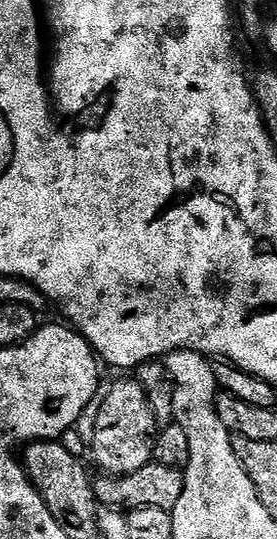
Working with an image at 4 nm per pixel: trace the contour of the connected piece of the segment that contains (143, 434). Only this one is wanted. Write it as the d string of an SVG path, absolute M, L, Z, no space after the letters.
M134 378L128 380L119 380L107 393L102 393L101 399L97 404L95 412L95 429L89 441L89 456L95 459L95 464L100 469L100 473L108 476L124 476L125 474L133 474L133 470L141 470L141 466L152 463L153 449L155 447L155 433L157 425L155 423L155 415L147 401L145 390L139 381Z

